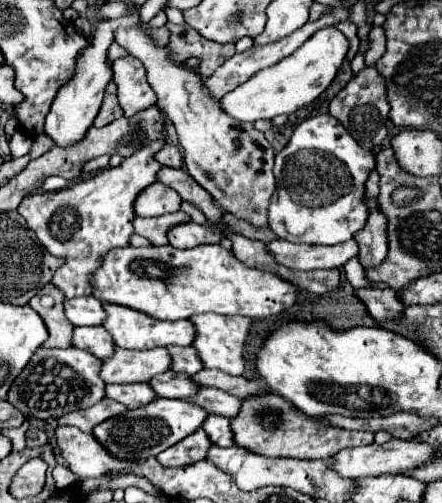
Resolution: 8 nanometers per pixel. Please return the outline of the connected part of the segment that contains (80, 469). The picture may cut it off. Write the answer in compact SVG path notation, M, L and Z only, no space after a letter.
M56 427L58 449L66 461L66 467L80 479L100 477L106 471L122 471L138 461L112 457L90 433L82 433L74 427Z

